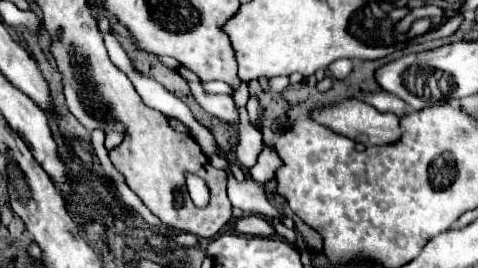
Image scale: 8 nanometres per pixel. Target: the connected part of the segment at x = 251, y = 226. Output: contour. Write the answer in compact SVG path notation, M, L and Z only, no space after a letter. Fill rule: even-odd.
M244 214L234 220L234 230L238 234L250 234L250 236L272 236L274 228L256 214Z

